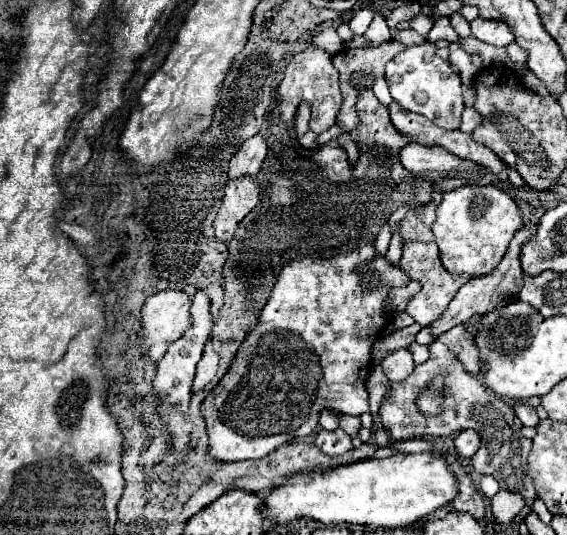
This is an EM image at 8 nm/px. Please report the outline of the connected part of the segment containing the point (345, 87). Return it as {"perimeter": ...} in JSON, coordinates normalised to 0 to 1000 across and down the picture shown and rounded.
{"perimeter":[[[688,75],[688,79],[670,82],[667,90],[614,90],[614,93],[596,97],[596,101],[586,108],[589,127],[600,135],[603,198],[600,198],[600,209],[596,209],[593,232],[589,232],[582,243],[561,250],[561,258],[554,262],[557,277],[568,277],[568,273],[578,269],[582,262],[589,262],[589,258],[596,258],[600,250],[617,247],[617,243],[624,243],[624,239],[631,236],[631,213],[628,213],[628,206],[624,206],[624,194],[628,194],[628,179],[631,179],[631,172],[642,168],[642,164],[656,164],[660,150],[677,142],[677,127],[681,127],[681,120],[684,120],[698,101],[705,101],[713,90],[716,90],[713,82],[705,82],[705,79],[691,79],[691,75]]]}

